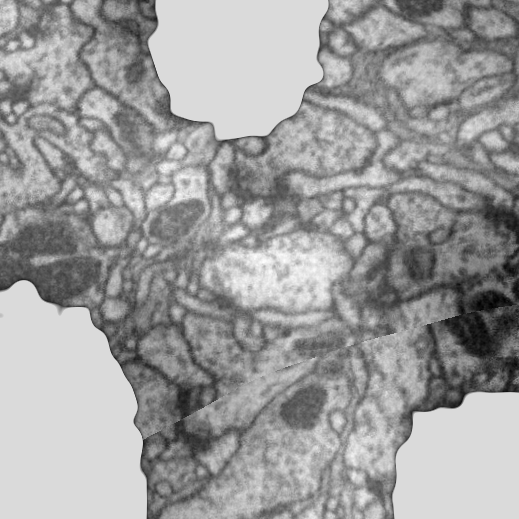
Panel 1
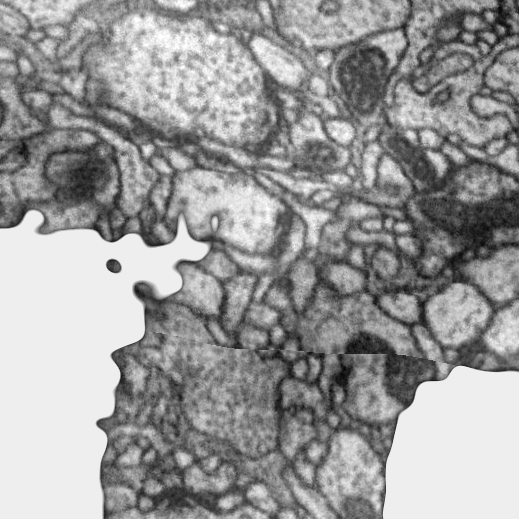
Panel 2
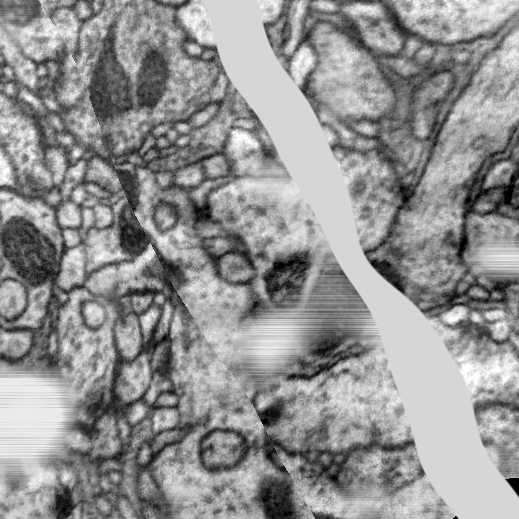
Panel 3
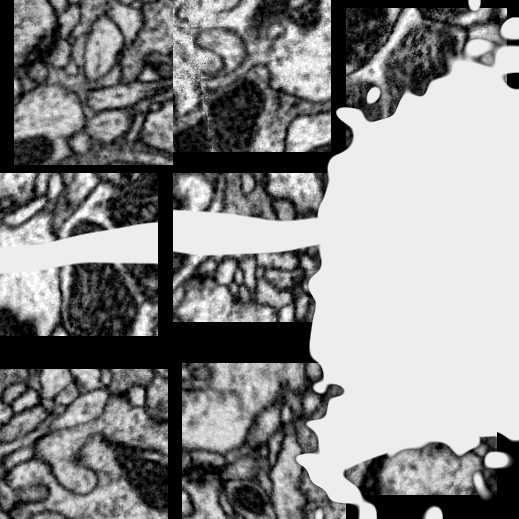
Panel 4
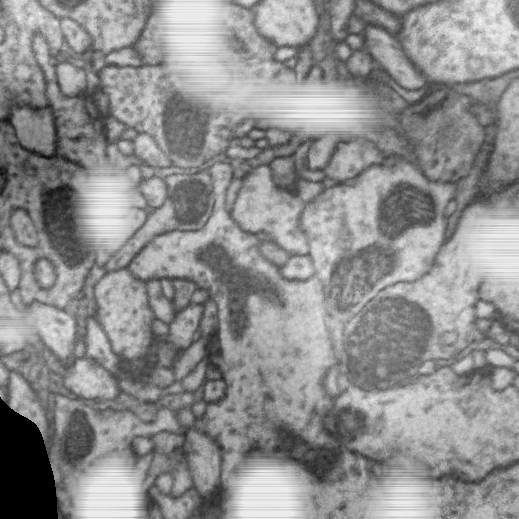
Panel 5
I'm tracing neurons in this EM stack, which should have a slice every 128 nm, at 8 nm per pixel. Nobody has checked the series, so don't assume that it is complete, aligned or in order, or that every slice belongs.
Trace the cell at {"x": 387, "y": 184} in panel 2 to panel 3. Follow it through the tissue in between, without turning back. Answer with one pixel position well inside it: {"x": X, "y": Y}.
{"x": 107, "y": 175}

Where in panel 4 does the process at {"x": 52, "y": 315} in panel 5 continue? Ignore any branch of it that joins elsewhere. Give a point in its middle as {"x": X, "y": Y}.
{"x": 106, "y": 126}

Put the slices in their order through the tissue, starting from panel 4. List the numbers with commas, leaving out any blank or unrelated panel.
4, 5, 3, 1, 2

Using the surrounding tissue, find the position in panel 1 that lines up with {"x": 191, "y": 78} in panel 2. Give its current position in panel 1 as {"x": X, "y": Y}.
{"x": 310, "y": 143}

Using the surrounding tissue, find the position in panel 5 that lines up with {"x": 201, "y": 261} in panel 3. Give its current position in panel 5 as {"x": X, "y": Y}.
{"x": 271, "y": 268}

